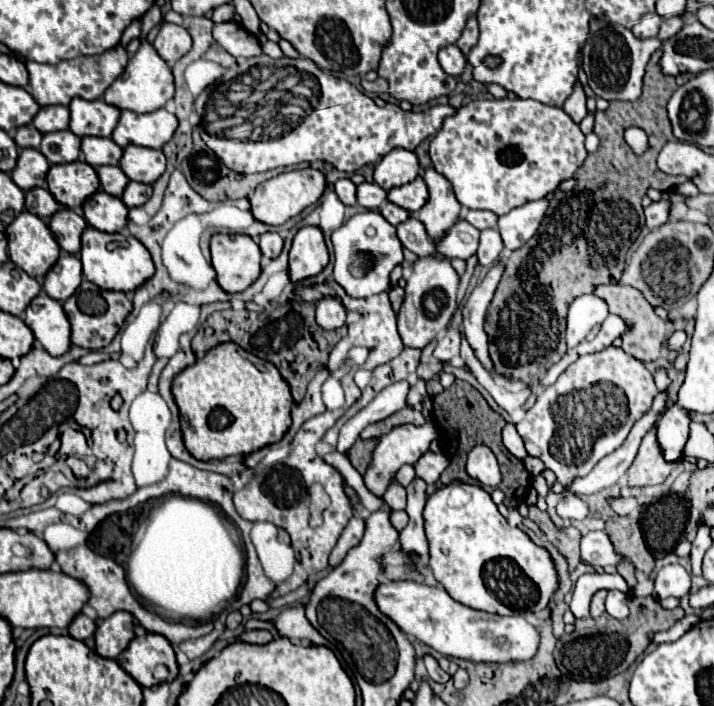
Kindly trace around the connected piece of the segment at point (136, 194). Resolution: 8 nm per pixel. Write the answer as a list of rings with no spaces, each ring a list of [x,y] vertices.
[[[128,182],[122,194],[122,202],[128,208],[134,208],[134,206],[142,206],[150,196],[152,196],[152,186],[142,184],[142,182]]]

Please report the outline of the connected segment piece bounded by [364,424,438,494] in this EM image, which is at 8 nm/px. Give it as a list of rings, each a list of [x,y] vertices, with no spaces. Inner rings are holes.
[[[398,426],[380,436],[374,460],[364,474],[366,486],[378,494],[378,472],[396,472],[402,464],[414,464],[438,438],[436,426]]]

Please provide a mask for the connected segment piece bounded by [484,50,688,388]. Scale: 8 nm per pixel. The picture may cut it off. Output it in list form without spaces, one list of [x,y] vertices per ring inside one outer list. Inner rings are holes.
[[[656,50],[656,54],[652,54],[646,66],[642,96],[636,102],[612,102],[606,112],[596,112],[594,134],[600,138],[598,150],[594,154],[588,154],[584,166],[580,166],[580,170],[574,174],[574,178],[578,180],[576,188],[568,194],[554,192],[554,198],[550,200],[550,206],[538,232],[528,240],[528,244],[510,254],[504,276],[492,300],[492,312],[486,314],[484,332],[488,334],[488,350],[496,374],[508,380],[520,380],[530,388],[540,384],[542,376],[566,354],[564,330],[568,304],[580,294],[594,292],[596,286],[616,284],[620,280],[620,274],[626,266],[626,254],[632,242],[638,238],[640,230],[644,228],[644,212],[640,200],[646,194],[646,190],[672,190],[674,186],[688,180],[684,176],[668,176],[660,172],[660,168],[656,166],[656,156],[662,150],[662,146],[674,140],[670,120],[666,114],[666,104],[676,88],[676,78],[660,70],[660,50]],[[626,126],[642,126],[642,130],[646,130],[650,148],[642,156],[634,156],[632,150],[626,146],[622,138]],[[602,182],[608,182],[608,186],[604,190],[598,190],[598,184]]]

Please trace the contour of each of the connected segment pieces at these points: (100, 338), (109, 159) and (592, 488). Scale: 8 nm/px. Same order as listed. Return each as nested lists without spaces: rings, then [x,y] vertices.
[[[100,290],[98,298],[100,300],[94,314],[82,310],[78,294],[64,304],[64,312],[72,324],[72,344],[88,350],[102,350],[108,346],[132,310],[132,302],[124,292]]]
[[[84,138],[82,152],[84,152],[86,162],[94,168],[104,166],[104,164],[116,166],[122,158],[122,148],[116,146],[112,138]]]
[[[660,390],[656,394],[648,414],[644,414],[644,418],[640,418],[640,422],[636,422],[636,426],[630,430],[628,438],[624,440],[624,446],[620,446],[620,450],[614,450],[612,454],[604,456],[592,468],[592,472],[588,476],[576,478],[570,488],[576,494],[594,494],[594,492],[600,492],[600,490],[616,484],[620,480],[620,476],[626,474],[626,470],[634,462],[634,456],[638,452],[638,446],[640,446],[644,434],[650,428],[654,428],[658,416],[664,412],[666,406],[668,406],[668,394],[664,394],[664,390]]]

